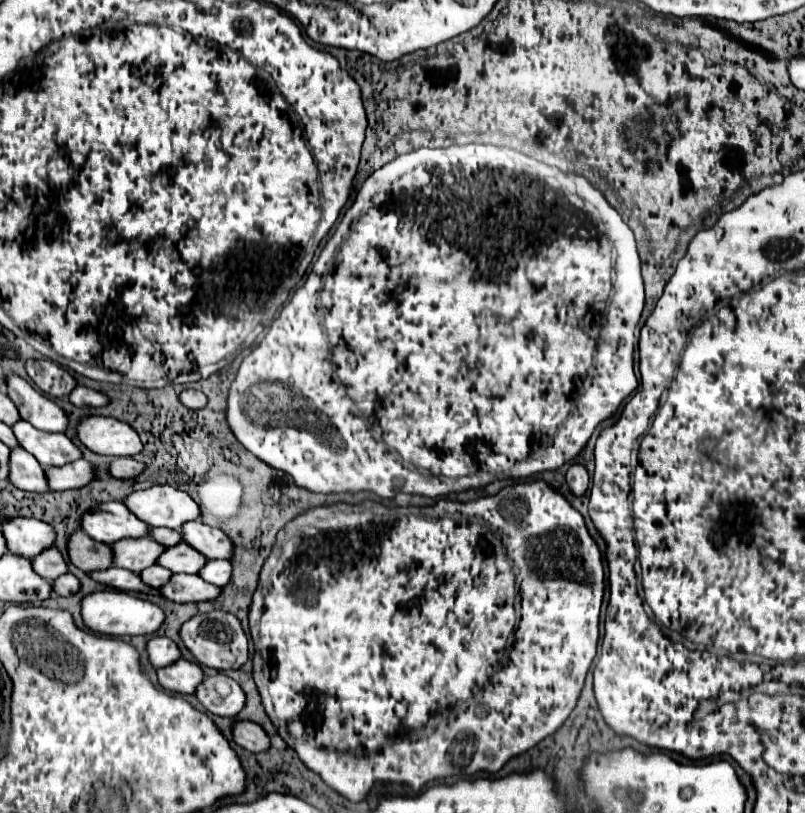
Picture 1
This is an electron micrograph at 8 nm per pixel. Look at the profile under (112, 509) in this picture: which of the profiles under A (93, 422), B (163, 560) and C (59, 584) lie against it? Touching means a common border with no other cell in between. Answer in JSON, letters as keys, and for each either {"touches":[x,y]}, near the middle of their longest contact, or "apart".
{"A":"apart","B":"apart","C":"apart"}

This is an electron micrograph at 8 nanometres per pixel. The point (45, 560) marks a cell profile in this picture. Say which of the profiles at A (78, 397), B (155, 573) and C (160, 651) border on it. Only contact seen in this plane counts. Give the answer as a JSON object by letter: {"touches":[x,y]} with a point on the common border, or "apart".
{"A":"apart","B":"apart","C":"apart"}

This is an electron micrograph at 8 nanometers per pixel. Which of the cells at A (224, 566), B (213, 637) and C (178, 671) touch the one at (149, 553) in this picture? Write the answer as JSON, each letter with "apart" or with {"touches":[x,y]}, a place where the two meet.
{"A":"apart","B":"apart","C":"apart"}

